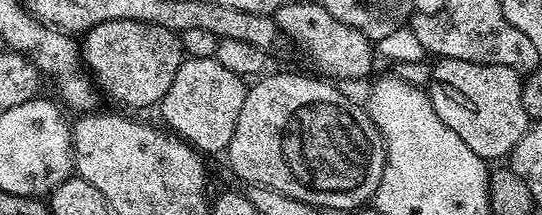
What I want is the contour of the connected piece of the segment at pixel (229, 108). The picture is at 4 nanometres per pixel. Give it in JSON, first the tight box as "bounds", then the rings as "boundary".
{"bounds":[159,57,247,152],"boundary":[[[185,57],[171,87],[159,102],[159,110],[165,118],[164,126],[172,134],[182,138],[190,148],[198,152],[221,151],[228,148],[239,113],[243,109],[247,83],[242,76],[231,73],[219,61],[212,59],[190,59]]]}

